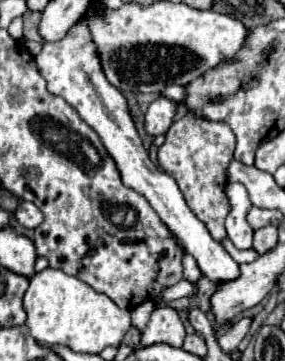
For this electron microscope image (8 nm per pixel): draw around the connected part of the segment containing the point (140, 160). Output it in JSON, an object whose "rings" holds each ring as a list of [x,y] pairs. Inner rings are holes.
{"rings":[[[86,21],[76,23],[66,33],[64,39],[56,43],[44,43],[44,49],[34,57],[34,61],[40,75],[46,79],[50,93],[66,99],[66,103],[70,103],[80,113],[82,121],[86,121],[100,135],[106,151],[118,163],[122,183],[126,183],[126,187],[146,197],[146,201],[152,205],[158,217],[176,235],[176,239],[186,249],[186,253],[190,253],[196,259],[200,273],[208,277],[214,285],[240,277],[238,263],[226,253],[226,249],[218,241],[212,239],[206,225],[198,221],[198,217],[190,211],[190,207],[186,207],[186,201],[182,199],[176,181],[170,175],[162,173],[150,161],[148,151],[144,149],[142,139],[130,119],[124,95],[114,85],[110,85],[108,79],[102,75],[98,53],[94,51],[94,43],[90,43],[90,33],[86,31]]]}

